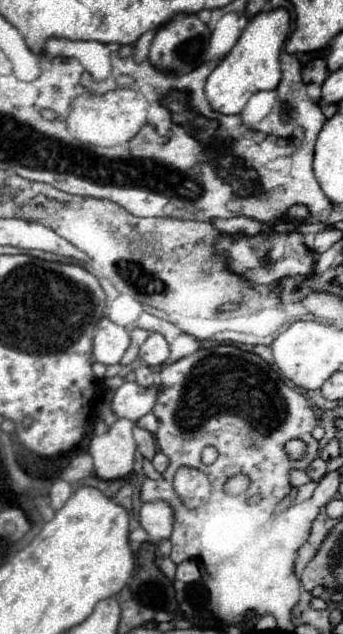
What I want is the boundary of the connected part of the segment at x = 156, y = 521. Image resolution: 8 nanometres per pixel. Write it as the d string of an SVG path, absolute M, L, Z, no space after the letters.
M156 500L146 502L140 510L140 524L150 534L154 544L160 544L162 540L168 540L174 528L174 510L168 502Z

